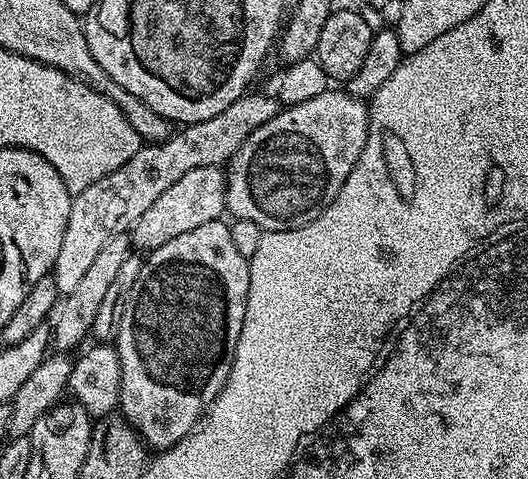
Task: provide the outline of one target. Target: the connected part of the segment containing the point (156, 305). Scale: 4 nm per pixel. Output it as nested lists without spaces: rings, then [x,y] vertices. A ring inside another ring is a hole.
[[[226,220],[201,223],[169,243],[146,254],[141,275],[133,283],[113,342],[121,365],[119,409],[123,418],[139,432],[143,444],[155,451],[173,447],[200,424],[215,396],[229,379],[237,339],[245,319],[249,295],[248,258],[237,251]]]

